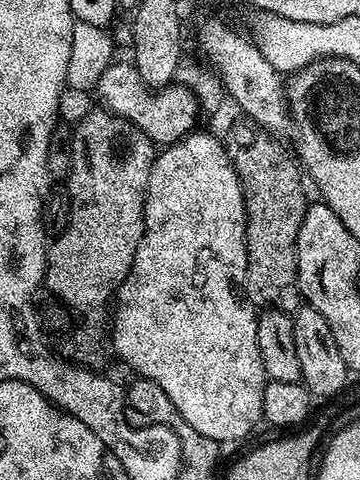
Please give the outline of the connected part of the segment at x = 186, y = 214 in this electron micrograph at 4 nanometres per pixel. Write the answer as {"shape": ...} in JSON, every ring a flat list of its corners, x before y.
{"shape":[[195,129,190,134,185,135,183,139,178,139,174,143,163,146,161,150,154,156,154,164,150,170,148,177,148,185,146,186,146,204,144,205,144,237,140,237,140,245,136,249,136,257,132,261,132,269,128,273,128,277,118,287,118,294,112,300,112,311,114,307,114,351,131,367,135,372,135,376,143,379,151,379,156,381,156,385,160,385,160,389,164,389,164,393,168,393,168,401,172,401,172,405,180,413,180,417,184,417,184,421,188,421,188,425,192,425,192,429,196,429,196,433,200,433,204,437,208,437,212,441,216,441,220,445,226,443,238,443,241,439,246,439,250,435,250,430,257,423,263,422,262,406,264,405,264,389,267,385,266,370,260,361,260,345,256,341,256,329,258,328,258,315,255,308,244,298,244,288,246,285,246,206,244,205,244,193,242,192,242,182,238,179,238,174,234,168,234,162,230,160,230,153,225,142,222,143,214,135,209,135,206,131]]}

